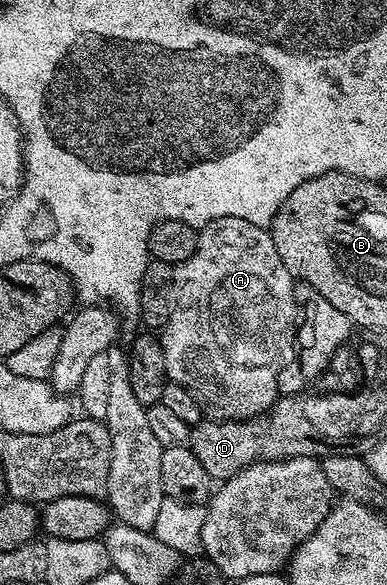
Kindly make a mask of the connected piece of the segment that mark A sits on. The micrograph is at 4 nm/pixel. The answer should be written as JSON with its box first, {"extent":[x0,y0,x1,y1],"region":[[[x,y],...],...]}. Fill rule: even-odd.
{"extent":[160,218,300,420],"region":[[[216,218],[199,231],[196,254],[184,262],[173,265],[171,278],[170,313],[165,328],[161,329],[160,339],[164,350],[164,366],[167,377],[173,383],[184,386],[192,398],[200,406],[203,417],[207,420],[240,420],[251,416],[261,416],[276,403],[280,393],[278,390],[278,376],[287,371],[286,364],[296,356],[296,325],[300,320],[300,305],[294,298],[293,274],[280,262],[280,254],[276,251],[276,242],[272,242],[269,231],[263,225],[244,222],[244,218]]]}

